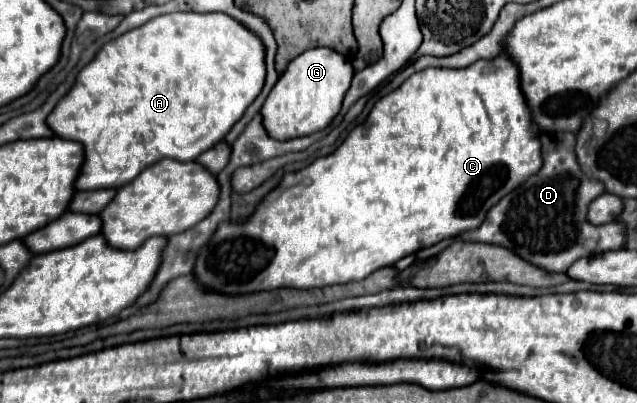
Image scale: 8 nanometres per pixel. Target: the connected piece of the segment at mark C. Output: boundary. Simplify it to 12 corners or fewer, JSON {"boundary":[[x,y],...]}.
{"boundary":[[428,67],[194,275],[360,281],[542,165],[520,69]]}

